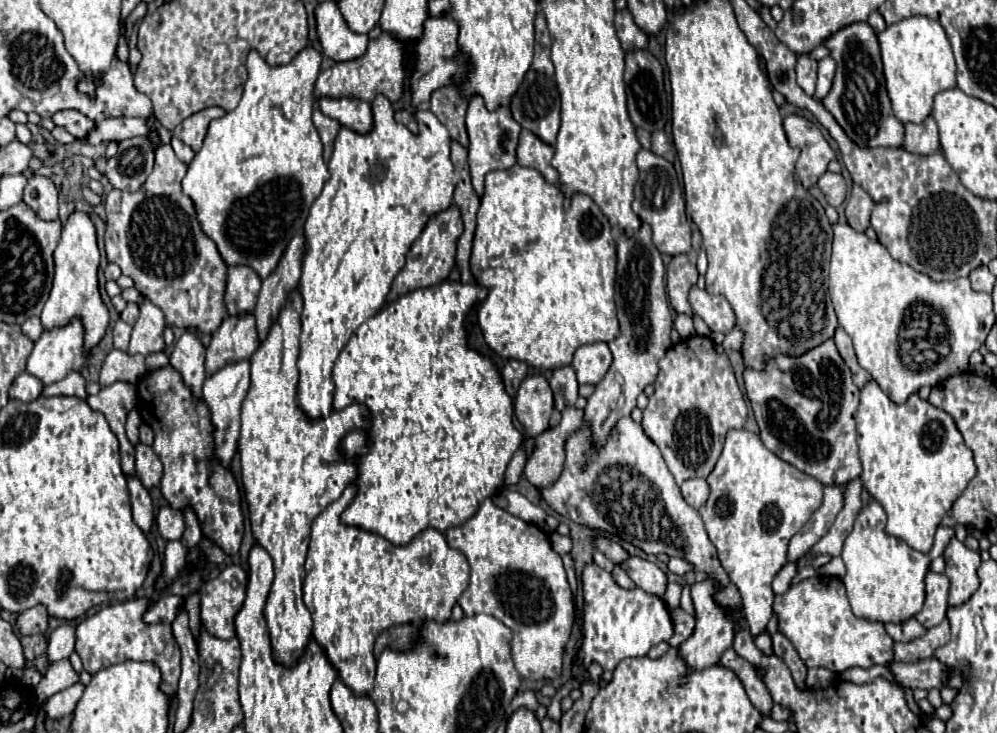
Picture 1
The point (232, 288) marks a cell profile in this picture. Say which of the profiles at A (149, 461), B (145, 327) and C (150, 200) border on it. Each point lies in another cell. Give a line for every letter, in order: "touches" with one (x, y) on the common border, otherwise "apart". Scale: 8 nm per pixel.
A: apart
B: apart
C: touches (224, 290)

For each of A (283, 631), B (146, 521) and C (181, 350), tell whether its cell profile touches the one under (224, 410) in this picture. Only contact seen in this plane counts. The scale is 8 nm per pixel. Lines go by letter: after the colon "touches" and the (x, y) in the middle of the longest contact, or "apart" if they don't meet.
A: touches (241, 404)
B: apart
C: touches (202, 385)

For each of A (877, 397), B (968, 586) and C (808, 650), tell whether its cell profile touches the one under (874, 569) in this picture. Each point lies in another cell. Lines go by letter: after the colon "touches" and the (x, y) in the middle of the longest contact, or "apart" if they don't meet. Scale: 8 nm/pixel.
A: touches (902, 538)
B: touches (947, 544)
C: touches (851, 607)

